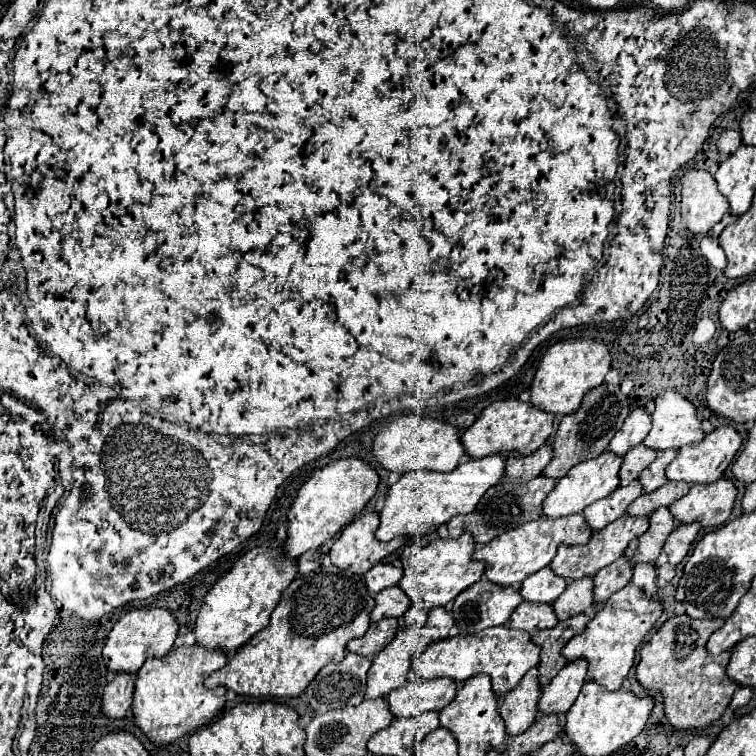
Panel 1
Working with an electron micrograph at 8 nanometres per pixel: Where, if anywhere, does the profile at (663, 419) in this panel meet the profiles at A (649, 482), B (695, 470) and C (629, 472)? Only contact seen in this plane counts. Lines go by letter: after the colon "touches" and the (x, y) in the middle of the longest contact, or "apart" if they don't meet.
A: touches (668, 448)
B: touches (693, 444)
C: touches (648, 447)

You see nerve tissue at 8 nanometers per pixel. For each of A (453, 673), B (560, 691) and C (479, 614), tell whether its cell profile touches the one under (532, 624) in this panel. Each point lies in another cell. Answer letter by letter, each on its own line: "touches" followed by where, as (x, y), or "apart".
A: touches (518, 629)
B: apart
C: touches (512, 612)

